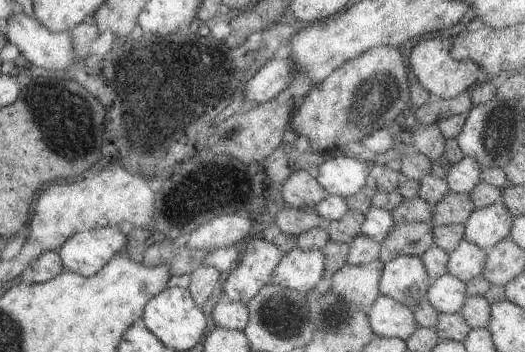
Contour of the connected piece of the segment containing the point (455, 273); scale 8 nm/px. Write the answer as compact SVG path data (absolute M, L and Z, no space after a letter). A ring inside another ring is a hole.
M461 240L457 247L448 253L446 273L463 283L468 282L480 275L486 260L486 252L475 244Z

